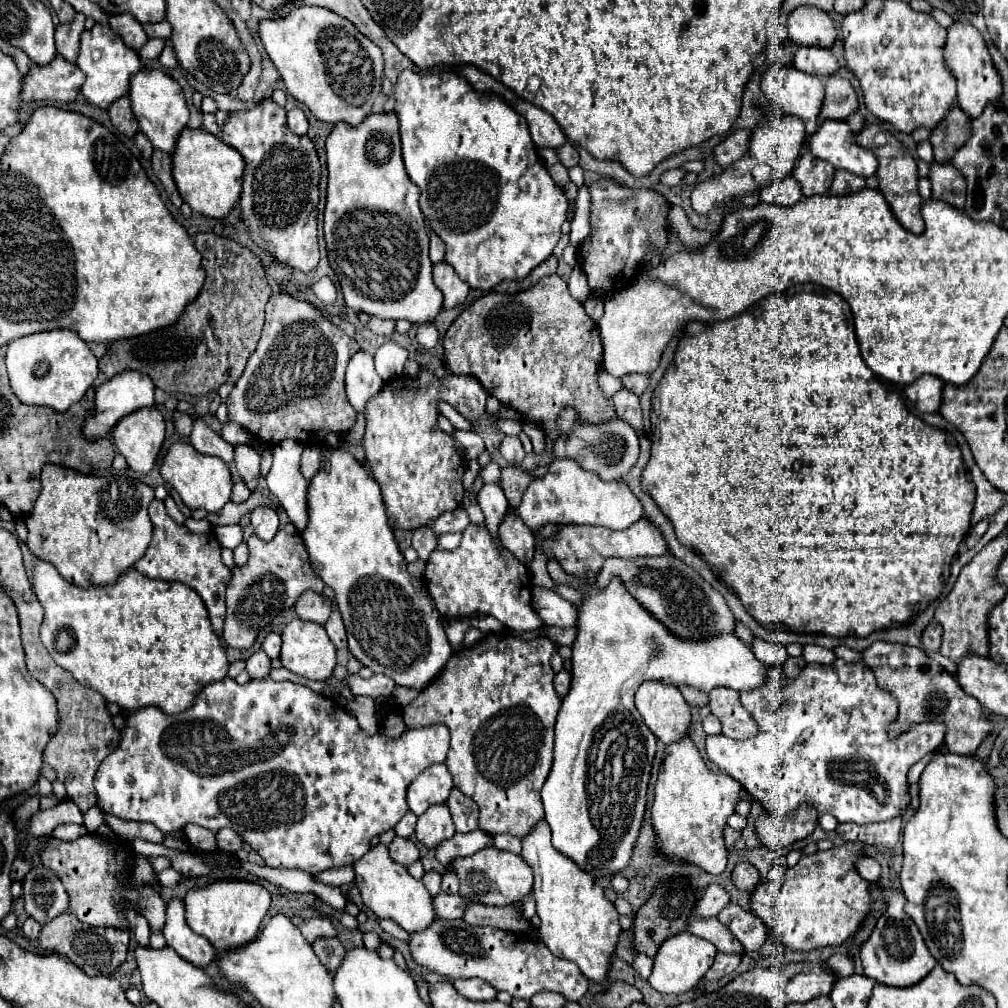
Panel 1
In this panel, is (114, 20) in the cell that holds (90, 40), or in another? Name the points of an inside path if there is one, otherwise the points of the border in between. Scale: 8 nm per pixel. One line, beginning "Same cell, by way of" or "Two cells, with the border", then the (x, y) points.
Two cells, with the border (108, 24), (115, 33), (118, 33), (123, 38), (123, 41), (131, 49), (138, 50)

